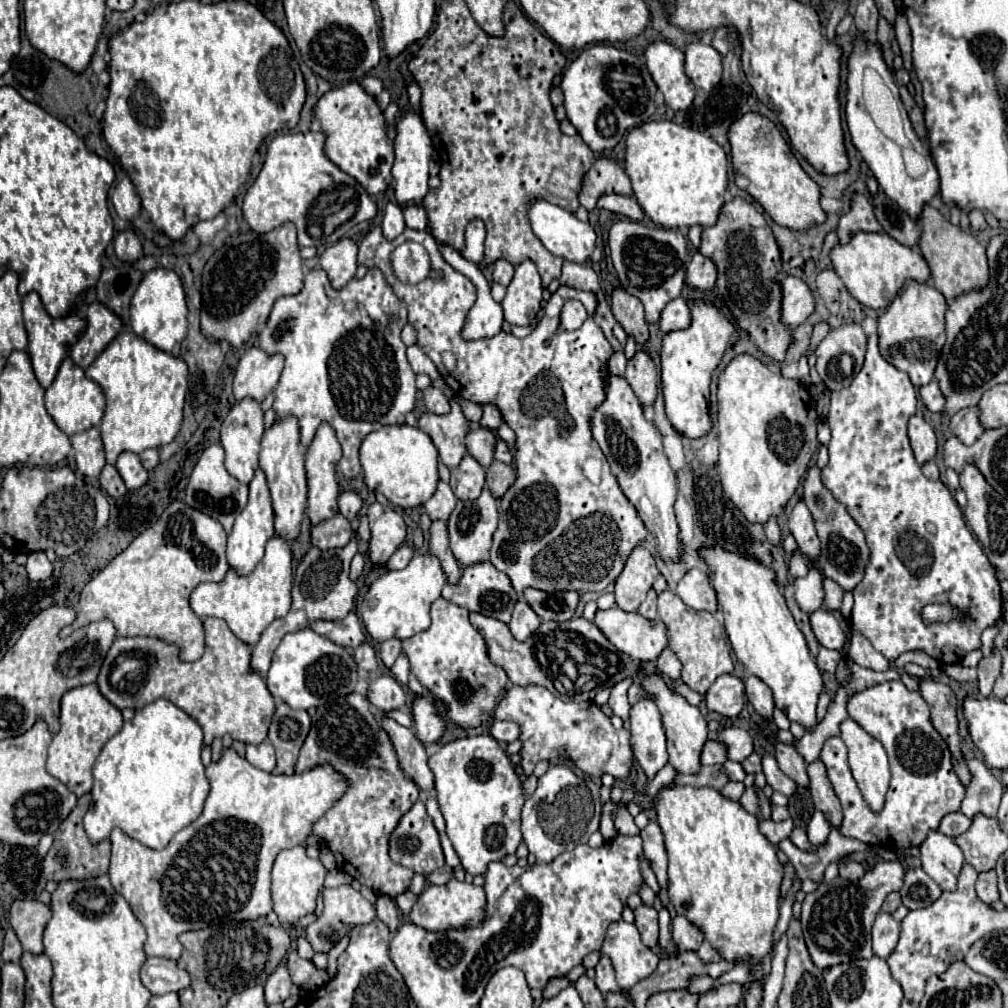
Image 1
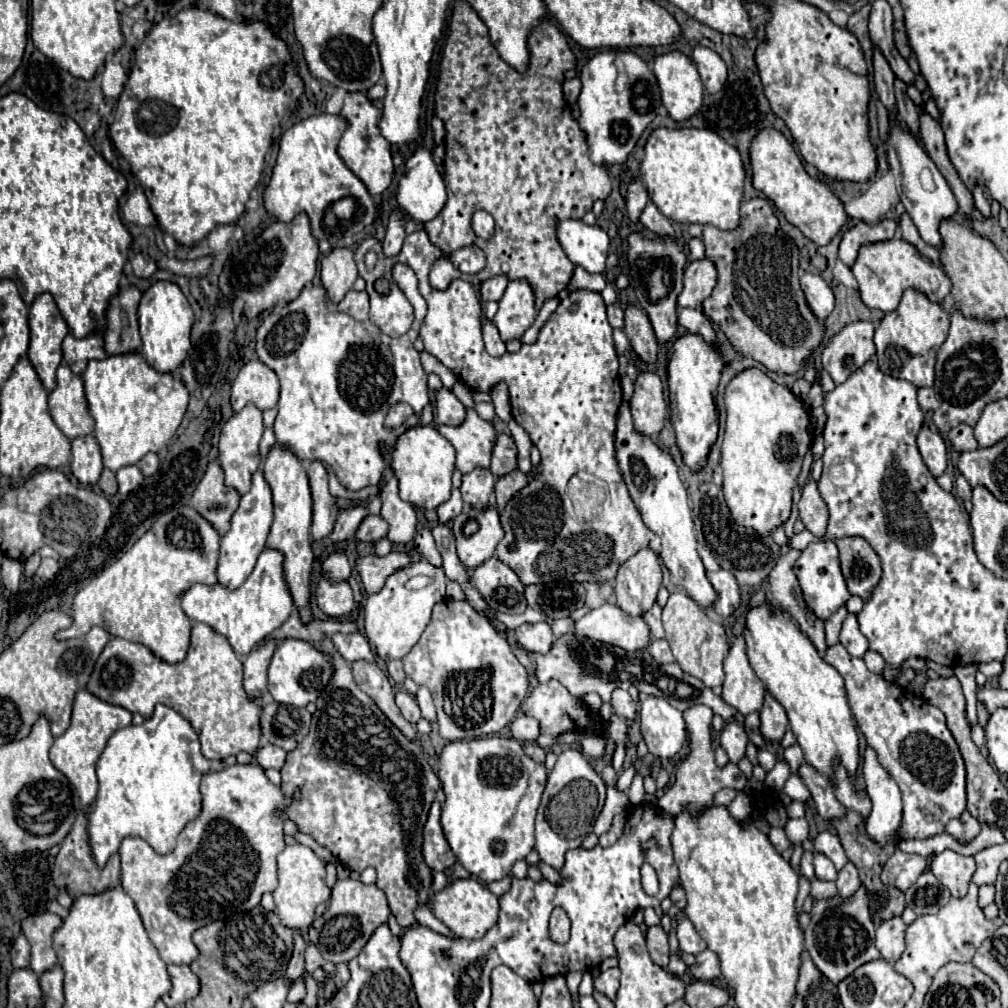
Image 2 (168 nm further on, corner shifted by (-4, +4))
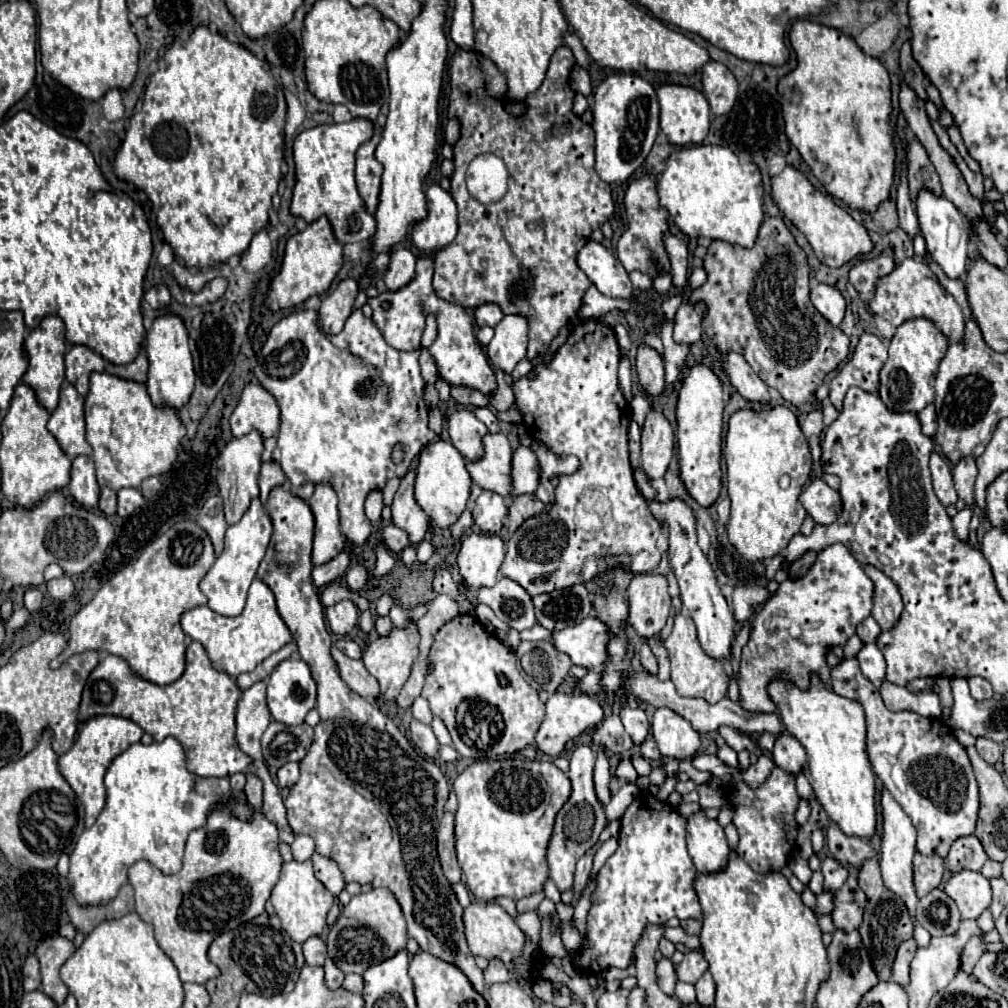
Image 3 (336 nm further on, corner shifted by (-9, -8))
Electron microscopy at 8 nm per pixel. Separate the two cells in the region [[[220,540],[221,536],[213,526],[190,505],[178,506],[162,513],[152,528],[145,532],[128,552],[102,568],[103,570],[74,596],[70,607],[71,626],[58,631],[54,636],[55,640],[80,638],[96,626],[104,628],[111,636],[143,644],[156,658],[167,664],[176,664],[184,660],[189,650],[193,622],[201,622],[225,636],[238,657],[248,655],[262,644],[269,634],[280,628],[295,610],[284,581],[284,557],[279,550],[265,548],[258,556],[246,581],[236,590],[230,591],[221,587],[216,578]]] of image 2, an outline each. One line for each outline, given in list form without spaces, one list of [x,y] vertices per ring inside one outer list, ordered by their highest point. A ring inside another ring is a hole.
[[[190,505],[178,506],[162,513],[152,528],[145,532],[128,552],[102,568],[103,570],[74,596],[70,607],[71,626],[58,631],[54,636],[55,640],[80,638],[96,626],[104,628],[111,636],[143,644],[156,658],[167,664],[181,662],[189,650],[193,625],[181,608],[182,596],[196,584],[217,584],[216,567],[220,540],[221,536],[213,526]]]
[[[265,548],[250,576],[239,588],[230,591],[218,583],[212,586],[196,584],[183,594],[181,608],[191,622],[207,624],[213,631],[225,636],[238,657],[244,657],[280,628],[295,610],[284,581],[282,562],[284,557],[279,550]]]

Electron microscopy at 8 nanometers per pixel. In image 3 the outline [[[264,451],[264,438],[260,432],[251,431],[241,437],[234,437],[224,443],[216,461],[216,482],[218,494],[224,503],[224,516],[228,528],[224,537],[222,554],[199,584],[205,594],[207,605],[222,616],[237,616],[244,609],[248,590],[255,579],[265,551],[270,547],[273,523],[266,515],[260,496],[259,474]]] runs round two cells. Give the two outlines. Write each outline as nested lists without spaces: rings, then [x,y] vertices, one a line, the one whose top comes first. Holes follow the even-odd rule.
[[[251,431],[241,437],[234,437],[224,443],[216,461],[216,482],[218,494],[224,503],[227,525],[236,524],[247,512],[253,498],[260,496],[259,474],[264,451],[264,438],[260,432]]]
[[[255,497],[241,520],[236,524],[228,525],[222,554],[216,557],[215,563],[199,584],[211,610],[218,615],[229,617],[241,614],[247,601],[249,587],[256,577],[255,573],[266,554],[265,551],[271,546],[272,534],[273,523],[270,523],[270,516],[266,515],[262,500]]]

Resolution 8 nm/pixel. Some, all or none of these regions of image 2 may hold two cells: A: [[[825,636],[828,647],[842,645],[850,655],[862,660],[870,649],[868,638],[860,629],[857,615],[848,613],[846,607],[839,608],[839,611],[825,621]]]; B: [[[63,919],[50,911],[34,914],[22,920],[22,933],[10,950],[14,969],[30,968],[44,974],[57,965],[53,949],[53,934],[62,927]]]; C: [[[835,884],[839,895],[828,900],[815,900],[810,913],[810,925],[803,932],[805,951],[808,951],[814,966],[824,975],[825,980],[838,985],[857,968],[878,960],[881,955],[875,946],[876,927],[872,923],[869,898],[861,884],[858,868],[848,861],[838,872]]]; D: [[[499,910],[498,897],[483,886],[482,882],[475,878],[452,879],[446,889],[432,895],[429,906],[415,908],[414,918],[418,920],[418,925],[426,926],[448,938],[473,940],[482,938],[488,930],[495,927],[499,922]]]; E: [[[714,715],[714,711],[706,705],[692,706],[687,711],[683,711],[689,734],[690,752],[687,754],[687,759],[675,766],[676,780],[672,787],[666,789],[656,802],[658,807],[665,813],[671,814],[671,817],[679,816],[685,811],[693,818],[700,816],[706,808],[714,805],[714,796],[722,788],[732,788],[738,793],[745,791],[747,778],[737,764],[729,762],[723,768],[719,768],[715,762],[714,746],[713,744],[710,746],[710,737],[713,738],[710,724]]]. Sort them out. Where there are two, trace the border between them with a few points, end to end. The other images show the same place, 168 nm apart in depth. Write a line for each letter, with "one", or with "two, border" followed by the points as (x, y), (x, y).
A: two, border (848, 613), (841, 623), (838, 635), (839, 644)
B: two, border (23, 932), (30, 946), (29, 967)
C: two, border (863, 885), (850, 897), (844, 898), (839, 895)
D: two, border (429, 906), (431, 912), (456, 936)
E: one

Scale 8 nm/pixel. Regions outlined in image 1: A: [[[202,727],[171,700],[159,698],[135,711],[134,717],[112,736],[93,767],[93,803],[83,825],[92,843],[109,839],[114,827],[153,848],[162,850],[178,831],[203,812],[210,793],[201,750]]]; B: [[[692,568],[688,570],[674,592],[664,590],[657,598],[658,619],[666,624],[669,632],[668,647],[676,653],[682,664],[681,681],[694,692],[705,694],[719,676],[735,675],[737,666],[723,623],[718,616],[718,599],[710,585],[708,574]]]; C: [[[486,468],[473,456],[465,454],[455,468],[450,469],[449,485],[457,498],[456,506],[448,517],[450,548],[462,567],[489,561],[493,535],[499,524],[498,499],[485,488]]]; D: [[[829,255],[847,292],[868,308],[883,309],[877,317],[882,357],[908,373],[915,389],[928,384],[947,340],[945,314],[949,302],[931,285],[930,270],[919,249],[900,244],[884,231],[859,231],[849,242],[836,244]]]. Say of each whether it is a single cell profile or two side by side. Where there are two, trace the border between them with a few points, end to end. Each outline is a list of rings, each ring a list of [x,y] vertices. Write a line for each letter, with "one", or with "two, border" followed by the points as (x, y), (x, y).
A: one
B: two, border (673, 592), (691, 607), (704, 609), (717, 615)
C: two, border (484, 486), (473, 499), (457, 500)
D: two, border (929, 282), (908, 278), (884, 309)

